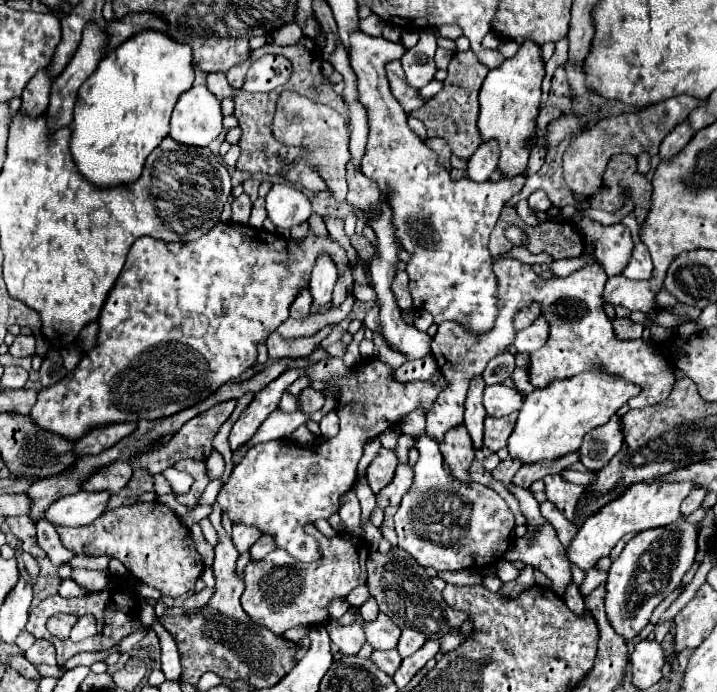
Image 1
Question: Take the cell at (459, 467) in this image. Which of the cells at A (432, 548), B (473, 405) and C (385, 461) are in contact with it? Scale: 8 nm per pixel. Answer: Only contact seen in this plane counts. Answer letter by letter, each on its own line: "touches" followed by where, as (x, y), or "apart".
A: touches (457, 478)
B: touches (469, 437)
C: apart

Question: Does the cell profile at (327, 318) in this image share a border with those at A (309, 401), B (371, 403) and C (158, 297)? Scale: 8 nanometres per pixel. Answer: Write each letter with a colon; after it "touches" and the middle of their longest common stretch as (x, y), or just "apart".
A: apart
B: apart
C: touches (281, 323)

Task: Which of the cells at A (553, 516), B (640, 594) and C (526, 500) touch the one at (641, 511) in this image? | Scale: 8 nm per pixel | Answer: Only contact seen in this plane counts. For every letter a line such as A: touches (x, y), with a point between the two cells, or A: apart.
A: touches (572, 538)
B: touches (660, 526)
C: touches (566, 556)

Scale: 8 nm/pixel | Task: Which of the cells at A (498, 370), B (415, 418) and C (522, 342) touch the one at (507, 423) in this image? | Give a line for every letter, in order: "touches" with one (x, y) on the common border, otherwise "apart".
A: apart
B: apart
C: apart

